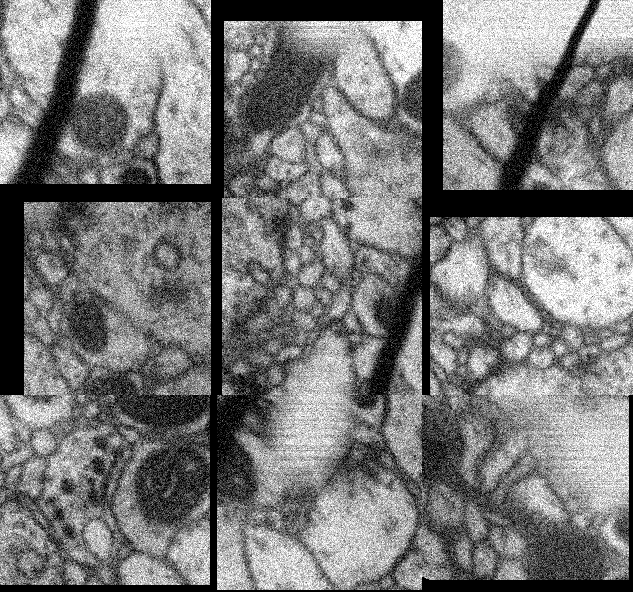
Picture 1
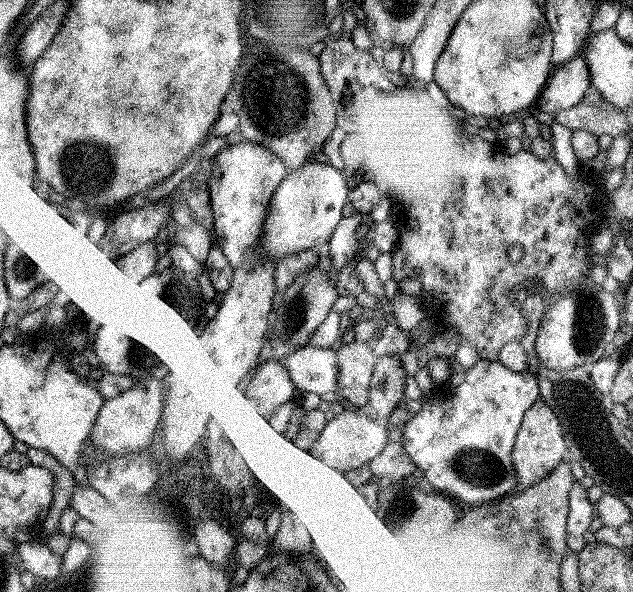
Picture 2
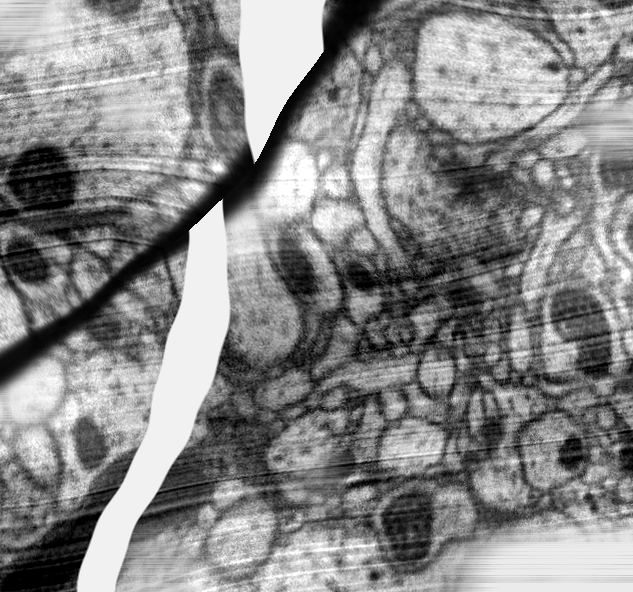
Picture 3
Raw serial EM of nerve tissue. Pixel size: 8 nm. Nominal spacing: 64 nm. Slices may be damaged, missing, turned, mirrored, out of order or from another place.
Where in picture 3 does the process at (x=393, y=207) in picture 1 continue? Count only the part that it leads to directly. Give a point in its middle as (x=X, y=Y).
(x=284, y=181)

